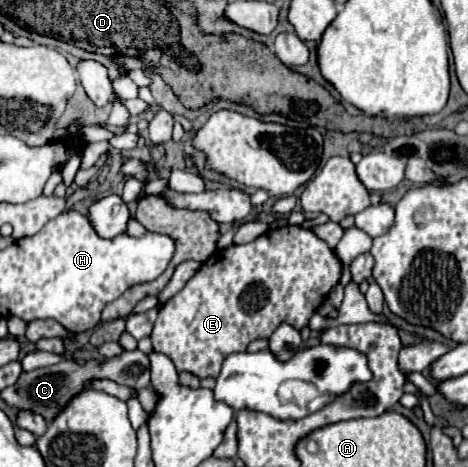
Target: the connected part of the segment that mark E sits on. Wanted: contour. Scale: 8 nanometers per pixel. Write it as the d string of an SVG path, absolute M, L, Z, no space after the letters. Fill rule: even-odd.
M283 226L265 232L249 244L233 244L217 250L197 274L177 292L167 304L159 308L155 328L151 332L153 350L171 358L179 372L191 372L197 378L219 376L219 366L233 352L245 352L255 338L269 338L283 322L301 330L319 308L323 298L341 278L341 262L331 248L319 240L309 228Z

